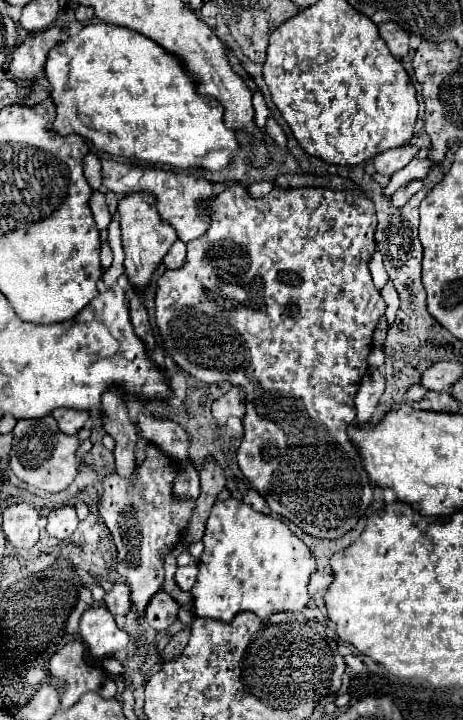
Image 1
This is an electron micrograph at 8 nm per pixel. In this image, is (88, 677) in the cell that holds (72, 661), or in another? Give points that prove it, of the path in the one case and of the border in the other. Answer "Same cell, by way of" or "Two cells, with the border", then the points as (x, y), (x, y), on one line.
Same cell, by way of (76, 671)

